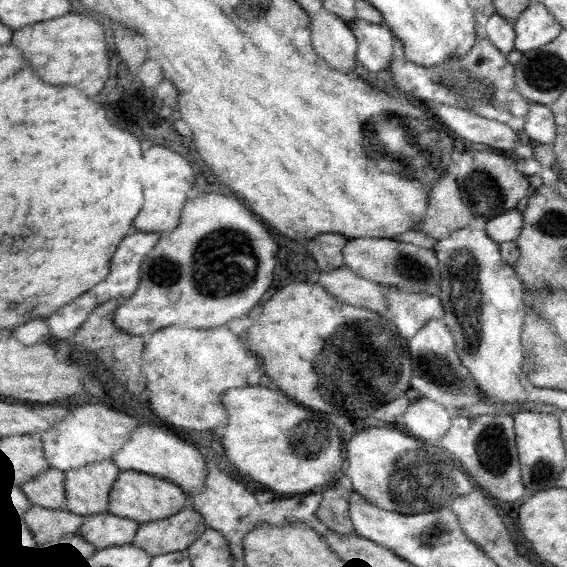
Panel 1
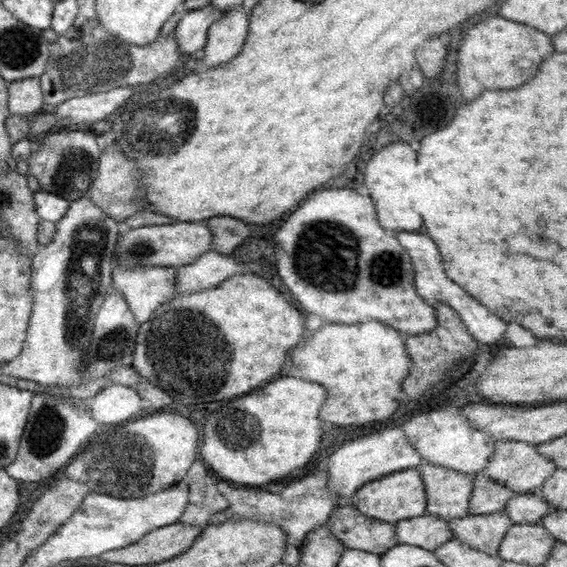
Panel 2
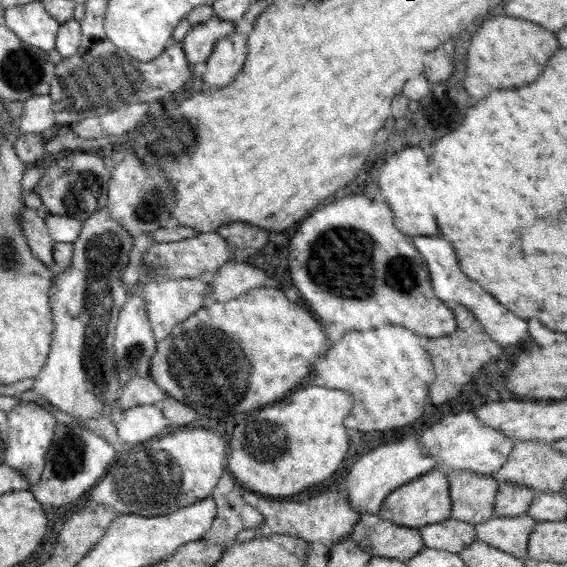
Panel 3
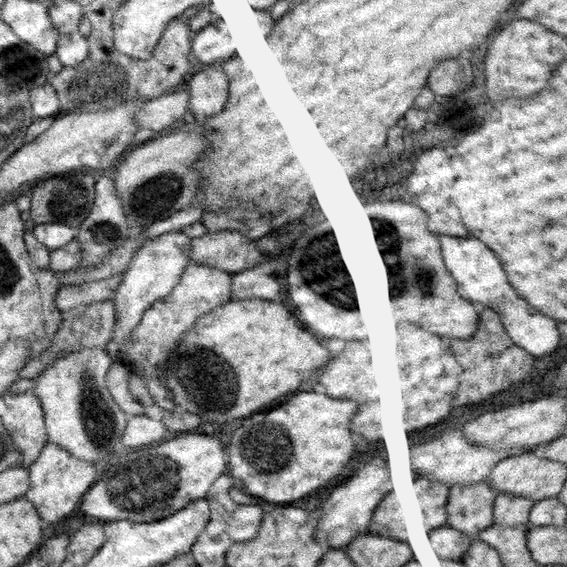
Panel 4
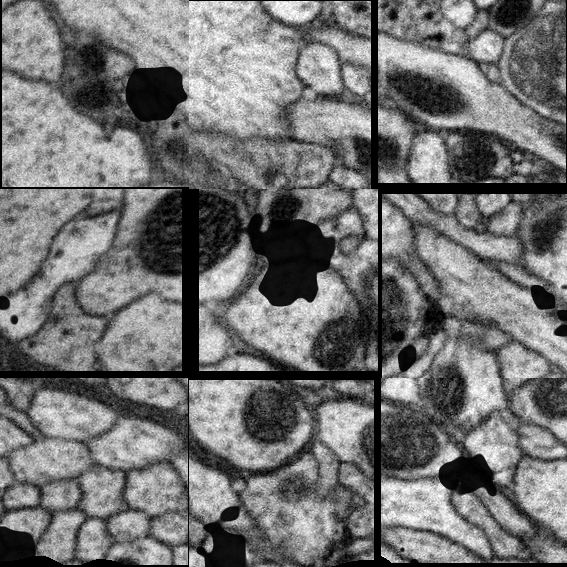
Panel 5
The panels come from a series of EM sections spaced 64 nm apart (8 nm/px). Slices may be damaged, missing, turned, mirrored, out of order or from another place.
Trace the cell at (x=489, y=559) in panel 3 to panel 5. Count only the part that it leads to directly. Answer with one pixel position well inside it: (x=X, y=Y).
(x=93, y=543)

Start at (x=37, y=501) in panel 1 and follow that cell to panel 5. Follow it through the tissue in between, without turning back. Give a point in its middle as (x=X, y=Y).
(x=57, y=496)

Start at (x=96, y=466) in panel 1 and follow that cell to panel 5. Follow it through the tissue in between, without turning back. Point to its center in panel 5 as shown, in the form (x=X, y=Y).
(x=101, y=489)

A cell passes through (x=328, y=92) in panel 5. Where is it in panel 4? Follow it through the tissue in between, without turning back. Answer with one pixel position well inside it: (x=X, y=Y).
(x=208, y=89)

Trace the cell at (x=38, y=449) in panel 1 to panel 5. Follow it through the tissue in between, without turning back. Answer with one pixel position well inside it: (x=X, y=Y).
(x=47, y=459)

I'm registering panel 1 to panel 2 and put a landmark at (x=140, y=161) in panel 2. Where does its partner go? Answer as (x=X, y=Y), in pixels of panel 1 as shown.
(x=416, y=178)

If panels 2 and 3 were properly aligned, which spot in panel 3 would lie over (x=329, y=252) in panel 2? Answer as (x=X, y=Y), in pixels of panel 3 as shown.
(x=344, y=258)

